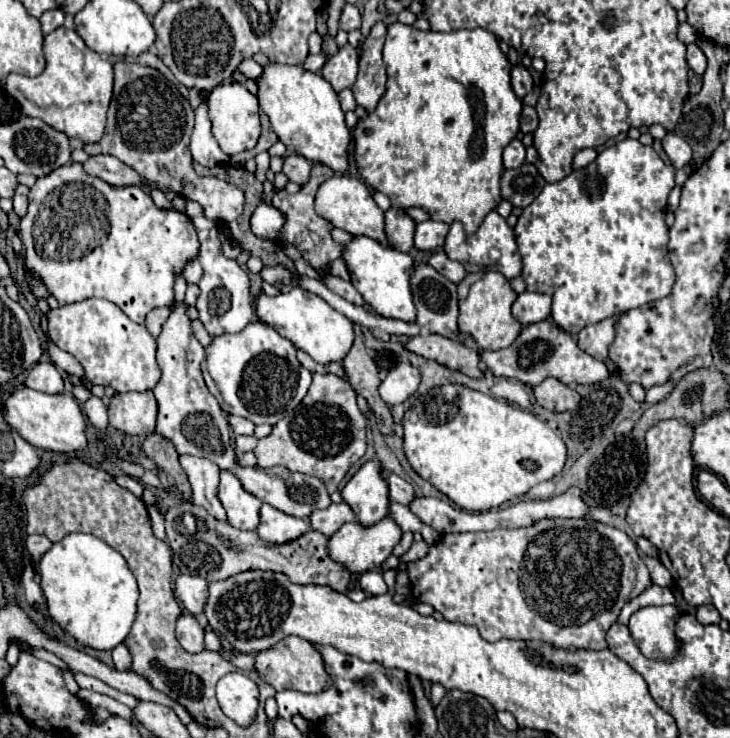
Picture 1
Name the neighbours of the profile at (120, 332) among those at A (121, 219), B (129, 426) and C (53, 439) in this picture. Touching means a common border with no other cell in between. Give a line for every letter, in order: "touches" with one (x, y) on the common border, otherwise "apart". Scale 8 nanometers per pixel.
A: touches (110, 302)
B: touches (135, 391)
C: apart

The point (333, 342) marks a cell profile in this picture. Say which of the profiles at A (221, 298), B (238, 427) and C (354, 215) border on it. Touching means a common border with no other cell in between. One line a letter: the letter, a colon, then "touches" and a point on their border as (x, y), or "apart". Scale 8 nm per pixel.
A: touches (253, 309)
B: apart
C: apart

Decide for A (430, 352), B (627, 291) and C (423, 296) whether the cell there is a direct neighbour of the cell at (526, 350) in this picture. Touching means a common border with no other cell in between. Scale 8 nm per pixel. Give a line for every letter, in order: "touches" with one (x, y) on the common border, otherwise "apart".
A: touches (481, 360)
B: touches (562, 328)
C: apart

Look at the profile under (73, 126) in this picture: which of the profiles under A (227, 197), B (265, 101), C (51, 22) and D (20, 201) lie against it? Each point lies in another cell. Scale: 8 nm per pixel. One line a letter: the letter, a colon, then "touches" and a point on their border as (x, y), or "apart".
A: touches (105, 123)
B: apart
C: touches (54, 30)
D: apart

